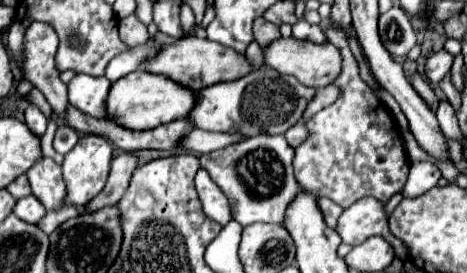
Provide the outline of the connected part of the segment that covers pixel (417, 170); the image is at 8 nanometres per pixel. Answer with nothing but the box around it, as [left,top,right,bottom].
[402,161,440,197]

